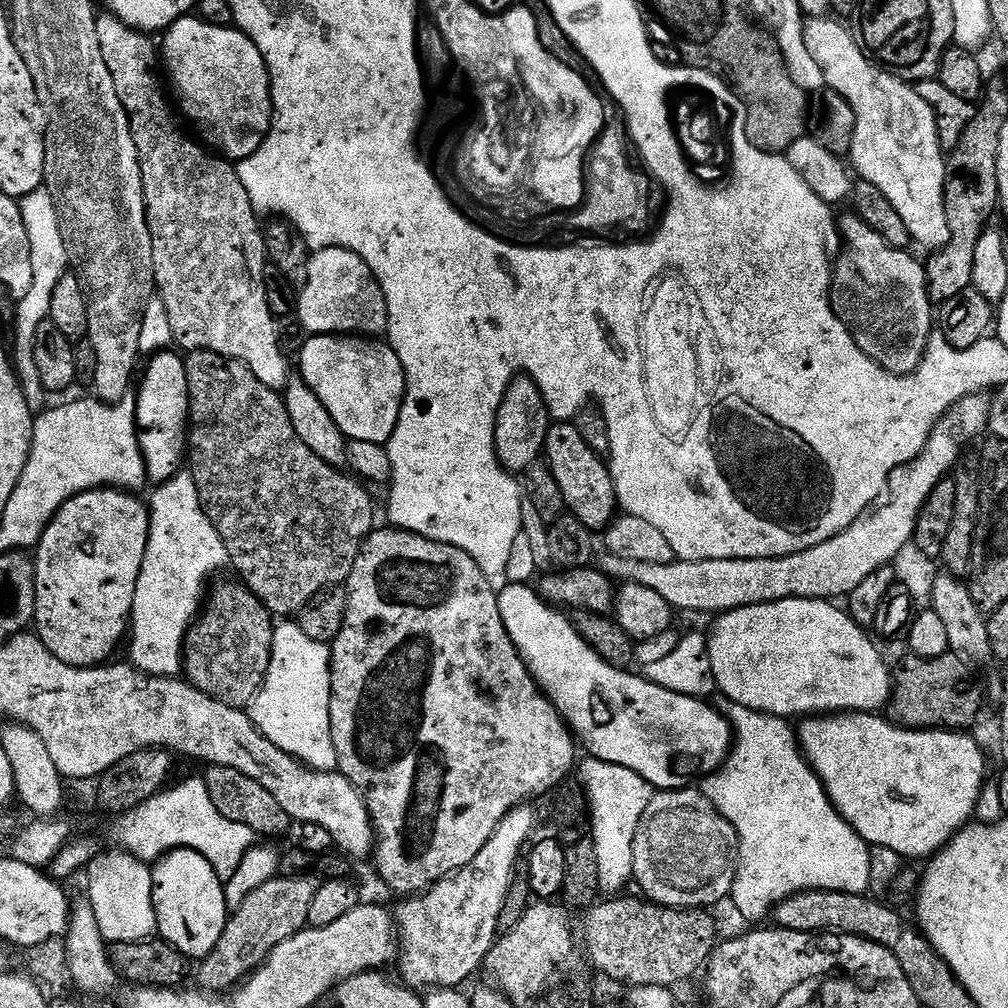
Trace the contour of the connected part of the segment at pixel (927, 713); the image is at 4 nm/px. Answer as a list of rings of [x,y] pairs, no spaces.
[[[955,654],[929,660],[909,655],[907,659],[894,672],[891,719],[902,728],[971,729],[971,724],[980,716],[980,707],[986,704],[986,692],[972,673],[973,665]]]

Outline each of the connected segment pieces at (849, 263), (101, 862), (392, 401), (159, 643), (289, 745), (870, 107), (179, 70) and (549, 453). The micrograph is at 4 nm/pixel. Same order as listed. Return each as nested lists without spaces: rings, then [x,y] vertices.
[[[840,216],[838,227],[842,247],[835,257],[832,269],[832,309],[848,327],[854,342],[874,362],[896,376],[910,374],[922,362],[928,349],[928,340],[934,334],[934,302],[928,296],[928,275],[923,263],[911,256],[911,251],[890,246],[882,234],[874,234],[859,216]]]
[[[203,778],[184,780],[177,788],[169,786],[154,798],[142,802],[137,808],[117,815],[115,820],[116,825],[113,826],[112,832],[116,835],[117,842],[129,853],[101,851],[100,856],[94,858],[94,862],[86,869],[86,877],[88,876],[86,898],[92,903],[94,918],[98,918],[98,930],[109,945],[138,942],[157,935],[156,911],[152,901],[152,868],[149,865],[144,865],[140,860],[155,862],[176,848],[189,848],[202,854],[212,863],[218,878],[226,882],[224,893],[229,909],[232,910],[242,906],[242,902],[246,902],[246,898],[250,898],[250,894],[254,894],[254,890],[258,890],[258,886],[264,886],[266,882],[276,879],[282,872],[280,856],[274,849],[252,848],[252,843],[257,843],[258,837],[254,830],[250,830],[250,826],[230,822],[230,818],[218,814],[218,806],[214,806],[214,802],[210,802],[210,790],[206,790],[206,782]]]
[[[316,334],[305,339],[299,352],[299,375],[322,398],[322,406],[330,410],[330,418],[338,422],[345,436],[358,442],[387,445],[394,426],[398,426],[404,401],[404,367],[392,345],[376,338]]]
[[[181,470],[155,491],[148,504],[146,558],[134,590],[127,659],[133,668],[140,668],[149,676],[176,678],[184,667],[184,639],[206,600],[204,583],[219,568],[227,569],[230,557],[218,530],[204,512],[191,471]]]
[[[280,622],[275,629],[268,673],[250,705],[252,720],[259,732],[286,754],[317,772],[333,771],[336,751],[330,730],[332,649],[322,642],[314,642],[314,638],[306,638],[299,623]]]
[[[812,18],[805,23],[804,37],[810,54],[818,66],[822,66],[822,74],[827,87],[837,92],[853,108],[856,125],[854,126],[853,144],[850,164],[858,173],[859,179],[870,182],[890,198],[894,210],[906,222],[906,230],[910,230],[913,241],[927,250],[944,247],[950,238],[950,226],[946,218],[944,205],[944,165],[945,153],[940,147],[938,130],[934,122],[934,110],[923,96],[920,96],[909,81],[893,76],[891,72],[877,66],[864,51],[859,39],[843,28],[839,19]]]
[[[196,14],[175,20],[163,36],[162,64],[170,84],[172,79],[173,86],[180,91],[179,111],[183,115],[185,112],[194,123],[200,124],[199,139],[221,157],[232,162],[250,158],[250,154],[254,154],[258,146],[262,146],[272,128],[272,81],[268,78],[264,55],[258,50],[256,43],[235,26],[223,28],[209,20],[201,20]]]
[[[556,422],[549,427],[544,443],[544,456],[548,468],[558,481],[558,490],[562,490],[565,509],[574,518],[578,518],[582,526],[593,530],[607,528],[618,515],[612,473],[605,457],[586,446],[575,423]]]

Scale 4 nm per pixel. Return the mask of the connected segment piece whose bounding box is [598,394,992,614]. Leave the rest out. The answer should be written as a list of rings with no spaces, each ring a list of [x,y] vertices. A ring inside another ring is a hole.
[[[977,394],[950,406],[948,413],[934,426],[921,452],[909,464],[898,466],[898,470],[888,475],[886,496],[892,501],[873,507],[847,530],[834,534],[834,538],[818,546],[810,546],[810,550],[774,558],[675,559],[670,564],[630,562],[608,554],[604,561],[599,561],[598,567],[613,581],[647,586],[666,598],[673,610],[681,608],[684,612],[719,614],[794,598],[839,601],[839,596],[846,598],[867,575],[891,565],[898,552],[913,541],[918,514],[926,498],[930,498],[930,490],[961,463],[964,447],[985,435],[991,405],[987,395]]]

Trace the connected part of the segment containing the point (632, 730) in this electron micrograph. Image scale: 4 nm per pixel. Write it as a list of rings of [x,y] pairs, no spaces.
[[[510,584],[505,586],[500,593],[498,593],[498,610],[502,614],[502,622],[506,626],[506,630],[510,634],[510,638],[514,642],[514,646],[518,650],[520,657],[524,659],[524,664],[536,680],[536,685],[539,686],[540,691],[547,696],[548,701],[555,706],[560,712],[561,718],[564,719],[565,724],[572,729],[577,741],[588,751],[587,755],[594,760],[601,760],[602,762],[610,762],[614,766],[626,766],[626,770],[634,770],[640,777],[645,780],[647,784],[652,785],[656,790],[675,790],[678,788],[689,787],[691,776],[703,778],[709,776],[712,772],[717,772],[719,768],[724,765],[724,759],[727,758],[728,753],[732,751],[732,727],[728,725],[728,717],[724,715],[719,707],[708,704],[707,699],[698,696],[687,696],[686,694],[678,694],[674,690],[666,690],[662,686],[658,686],[652,680],[649,680],[647,675],[640,674],[635,676],[632,670],[628,668],[616,668],[610,662],[606,662],[601,658],[596,651],[588,645],[588,643],[580,637],[578,630],[572,625],[571,619],[561,609],[549,606],[546,601],[540,596],[539,591],[535,587],[528,584]]]

